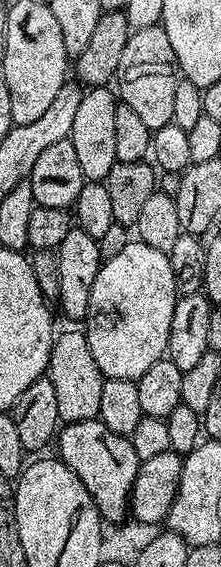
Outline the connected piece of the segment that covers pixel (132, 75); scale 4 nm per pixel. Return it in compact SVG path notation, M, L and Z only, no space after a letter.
M162 26L140 27L131 30L128 45L124 45L124 54L120 57L116 76L116 95L121 103L128 105L143 119L148 129L155 131L174 121L174 94L180 78L178 63L174 60L172 44L168 42L168 33Z

